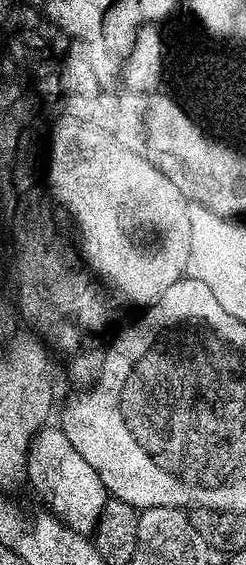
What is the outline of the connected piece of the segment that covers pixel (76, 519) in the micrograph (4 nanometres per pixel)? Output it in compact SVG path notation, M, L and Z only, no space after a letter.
M42 425L29 439L25 460L24 477L33 485L33 490L45 501L44 509L62 522L66 531L92 535L97 520L105 507L107 491L99 472L75 452L71 440L56 425Z

